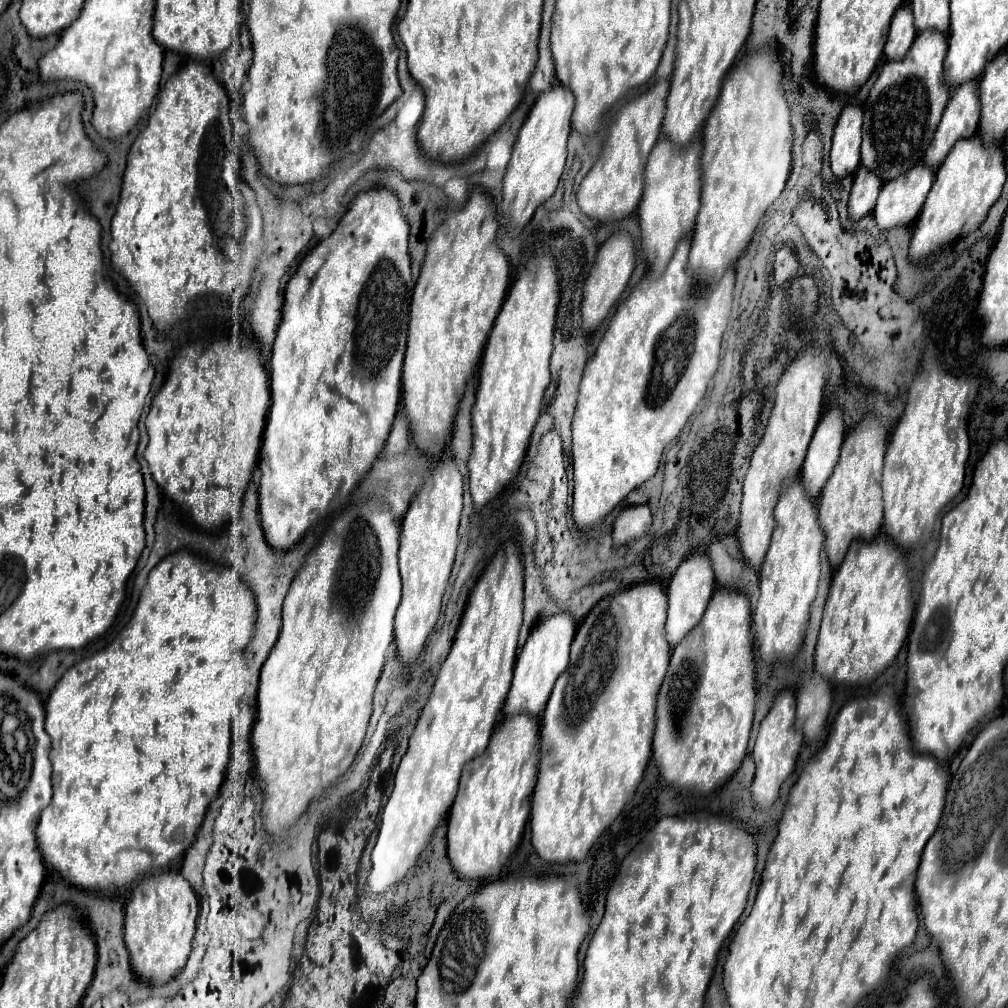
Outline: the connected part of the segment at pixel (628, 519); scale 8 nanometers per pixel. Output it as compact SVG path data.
M648 504L624 508L614 520L614 528L612 528L614 546L622 546L644 536L646 528L650 526L650 520L652 520L652 512Z

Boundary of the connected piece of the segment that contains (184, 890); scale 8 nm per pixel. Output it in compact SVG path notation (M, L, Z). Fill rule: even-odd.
M160 872L140 880L124 910L124 942L134 972L154 984L178 974L192 950L198 912L196 892L180 872Z

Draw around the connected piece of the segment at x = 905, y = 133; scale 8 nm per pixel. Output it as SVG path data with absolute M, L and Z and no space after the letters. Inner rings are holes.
M932 30L918 32L908 54L902 60L888 60L870 90L864 104L862 166L876 172L884 182L908 172L908 168L924 158L932 132L936 130L950 98L950 88L944 84L942 74L946 50L946 34Z

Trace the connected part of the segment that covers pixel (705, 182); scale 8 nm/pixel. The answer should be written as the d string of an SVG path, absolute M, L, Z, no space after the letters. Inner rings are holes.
M756 52L754 56L746 56L740 62L736 62L736 66L728 72L728 76L724 78L718 102L714 106L714 110L710 112L706 126L704 126L704 150L702 150L702 204L700 204L700 212L696 216L696 226L694 226L694 238L692 238L692 248L690 248L690 262L688 268L692 270L692 274L700 280L700 282L710 282L710 280L718 280L724 270L728 266L734 266L734 262L738 260L740 252L748 246L750 236L754 234L760 218L764 216L764 212L774 204L774 200L780 196L780 192L784 190L784 184L788 180L790 174L790 162L792 162L792 128L790 128L790 108L784 96L784 88L782 88L782 66L776 60L774 54L764 54L764 52Z

